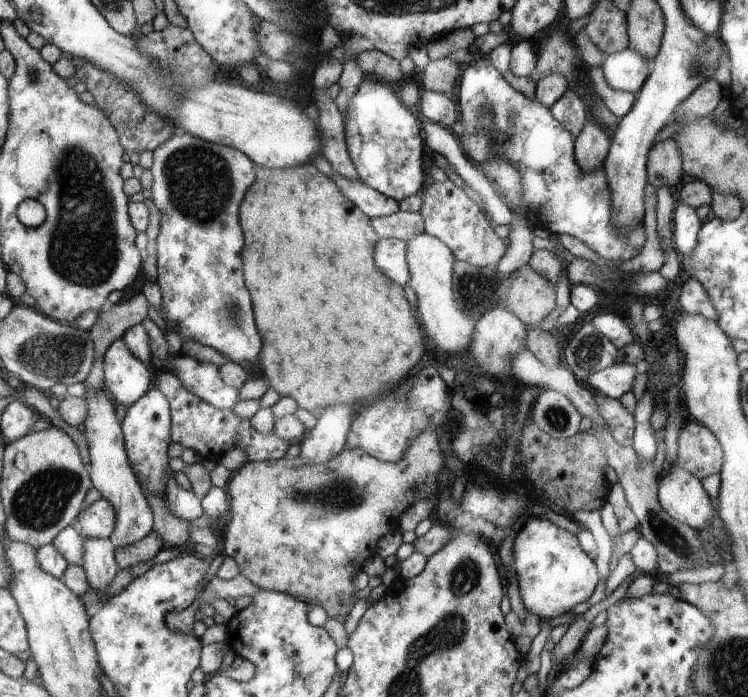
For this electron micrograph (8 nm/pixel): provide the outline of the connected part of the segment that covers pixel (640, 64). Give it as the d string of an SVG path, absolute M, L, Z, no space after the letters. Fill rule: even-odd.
M634 48L607 55L601 64L606 84L614 90L638 93L649 78L650 60Z

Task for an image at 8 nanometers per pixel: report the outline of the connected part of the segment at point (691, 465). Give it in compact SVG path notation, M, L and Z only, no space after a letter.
M688 422L678 435L679 459L677 465L694 473L700 480L719 474L724 466L724 449L714 432L700 422Z

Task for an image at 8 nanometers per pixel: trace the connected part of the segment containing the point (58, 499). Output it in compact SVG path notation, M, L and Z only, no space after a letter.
M55 426L6 445L1 479L6 534L10 540L30 544L35 549L52 543L81 514L84 496L92 488L78 446Z

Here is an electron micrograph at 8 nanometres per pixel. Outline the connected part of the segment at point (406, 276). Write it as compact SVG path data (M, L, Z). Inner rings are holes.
M380 239L374 249L374 260L382 270L396 284L406 286L412 274L409 272L409 262L406 256L408 244L402 239Z

